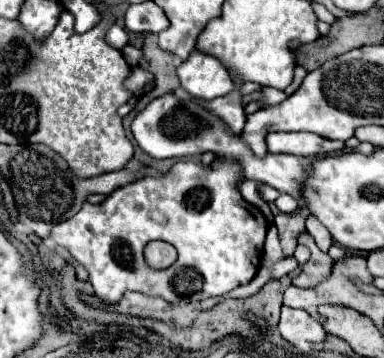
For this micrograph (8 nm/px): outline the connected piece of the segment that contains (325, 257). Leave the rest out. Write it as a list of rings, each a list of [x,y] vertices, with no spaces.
[[[307,232],[299,234],[299,242],[305,244],[305,246],[309,246],[311,258],[309,258],[307,264],[303,264],[301,274],[293,278],[293,284],[295,286],[301,286],[301,288],[311,288],[311,286],[319,284],[321,280],[327,280],[329,278],[329,274],[333,270],[333,260],[331,260],[329,254],[325,254],[325,252],[321,252],[317,248],[315,240]]]

